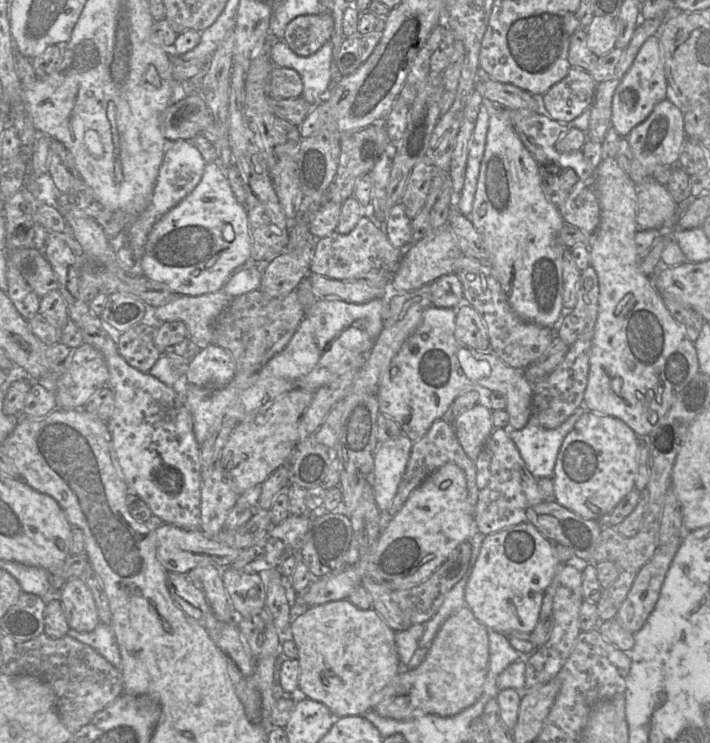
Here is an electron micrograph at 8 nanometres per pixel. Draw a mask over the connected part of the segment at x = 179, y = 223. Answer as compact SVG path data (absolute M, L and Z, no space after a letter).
M218 162L206 163L195 189L151 229L138 271L164 283L178 295L200 296L222 290L235 270L251 258L251 236L245 205L239 203Z

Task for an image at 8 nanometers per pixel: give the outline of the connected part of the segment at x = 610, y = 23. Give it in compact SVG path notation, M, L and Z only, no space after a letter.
M594 16L586 29L588 48L597 56L603 56L615 48L619 35L617 19L607 16Z

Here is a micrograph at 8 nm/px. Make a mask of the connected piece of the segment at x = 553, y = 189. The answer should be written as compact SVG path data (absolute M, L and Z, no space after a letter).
M540 163L538 171L547 198L556 206L564 203L572 188L578 181L578 176L575 171L571 168L563 168L559 163Z

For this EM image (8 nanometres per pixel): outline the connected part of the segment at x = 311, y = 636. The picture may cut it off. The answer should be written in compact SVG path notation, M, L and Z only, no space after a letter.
M348 599L308 607L290 623L290 634L298 651L299 694L325 704L337 717L362 715L372 710L380 701L380 691L404 669L396 651L395 633L373 608L360 609Z

